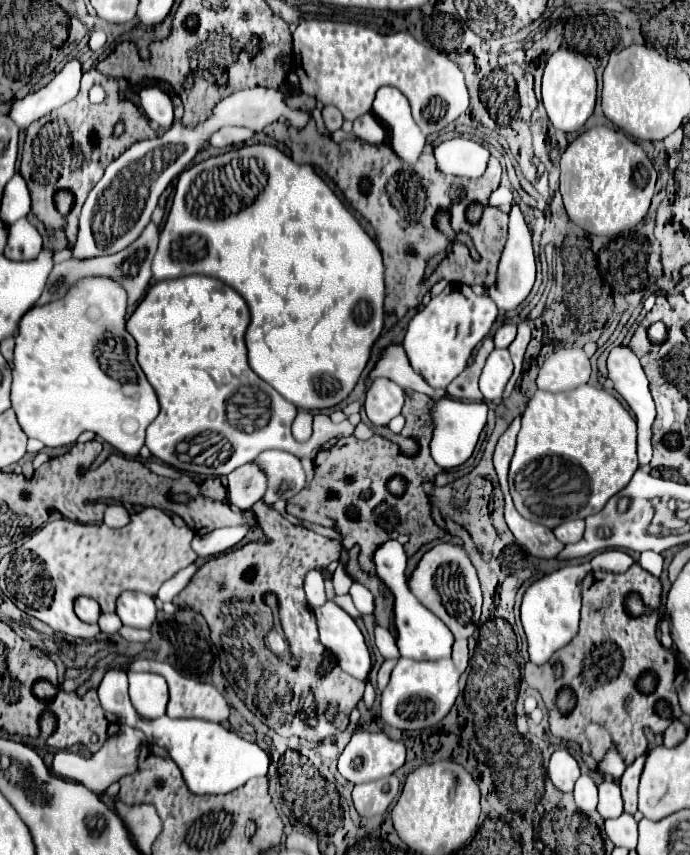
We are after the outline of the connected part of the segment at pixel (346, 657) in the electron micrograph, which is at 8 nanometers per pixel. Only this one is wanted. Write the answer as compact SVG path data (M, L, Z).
M325 602L315 610L315 616L321 644L337 658L337 664L345 672L365 682L372 664L365 638L355 620L335 602Z

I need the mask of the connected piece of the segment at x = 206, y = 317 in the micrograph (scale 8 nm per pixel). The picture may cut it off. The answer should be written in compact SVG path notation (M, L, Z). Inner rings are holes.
M183 276L175 280L155 282L145 298L139 302L137 310L129 318L129 332L137 340L137 360L141 370L145 372L149 384L155 388L161 412L159 416L147 426L147 438L145 446L151 450L151 454L165 464L191 472L191 474L205 474L205 476L223 476L231 474L239 466L255 460L257 454L269 448L291 452L297 458L311 458L315 460L317 452L331 450L341 438L347 438L353 434L353 424L333 424L329 416L317 414L313 418L313 436L311 442L295 442L291 436L291 424L297 416L297 408L289 404L281 394L277 394L267 382L263 382L247 364L247 348L245 348L245 332L251 322L249 308L245 300L231 288L225 286L225 282L211 278L211 276ZM241 386L253 386L257 390L263 390L265 402L259 414L263 420L259 422L259 430L247 434L237 430L227 422L227 400L241 388Z

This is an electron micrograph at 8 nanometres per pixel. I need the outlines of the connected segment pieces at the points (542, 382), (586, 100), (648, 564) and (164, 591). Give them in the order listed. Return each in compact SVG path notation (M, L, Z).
M561 348L543 362L537 386L551 392L569 392L585 384L589 376L591 362L583 348Z
M557 50L549 56L543 74L543 106L551 124L563 132L579 130L593 114L597 102L597 78L589 60L569 50Z
M643 552L643 554L647 554L649 558L639 558L641 568L645 568L647 572L651 572L653 576L659 576L661 570L663 570L663 556L655 554L655 552Z
M195 563L180 570L173 578L164 582L158 591L157 597L162 602L172 602L174 597L186 587L196 571L197 567Z

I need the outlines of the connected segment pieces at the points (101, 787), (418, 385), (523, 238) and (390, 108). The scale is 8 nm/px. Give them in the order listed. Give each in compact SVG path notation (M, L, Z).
M123 728L121 734L111 736L111 738L103 744L103 748L101 748L97 754L81 756L81 754L71 752L71 750L61 750L61 752L57 752L55 758L53 758L51 770L53 770L53 774L59 774L59 776L63 776L63 778L77 780L77 782L85 784L85 786L87 786L91 792L95 792L97 796L105 796L105 794L107 794L107 788L109 788L113 782L119 782L123 776L133 774L133 772L137 770L137 756L139 756L141 742L143 742L143 732L133 730L133 728Z
M389 346L389 348L385 348L383 358L377 362L377 366L373 368L373 372L371 372L371 376L369 376L369 384L371 384L371 380L375 380L377 376L391 378L391 380L395 380L399 386L409 386L409 388L413 388L415 392L423 392L425 396L429 396L429 398L435 400L435 402L447 398L447 392L445 392L445 390L439 390L439 388L429 386L419 374L413 372L413 368L411 368L409 362L407 362L407 356L405 356L403 346Z
M513 204L511 212L509 212L509 238L507 238L505 250L501 254L497 282L489 288L489 296L497 304L499 310L515 310L529 296L533 284L535 284L535 256L533 256L533 248L531 248L531 232L523 220L519 206Z
M383 86L377 90L373 114L389 128L389 142L395 154L399 154L405 162L415 162L425 146L425 136L411 118L407 98L397 88Z

